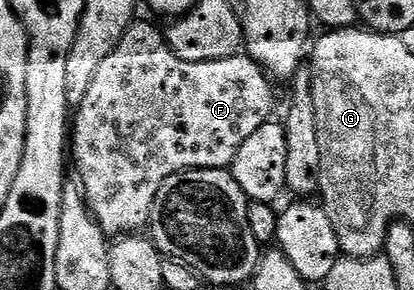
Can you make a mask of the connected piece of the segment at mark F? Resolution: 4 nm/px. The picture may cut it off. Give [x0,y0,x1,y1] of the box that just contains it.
[71,20,273,236]

